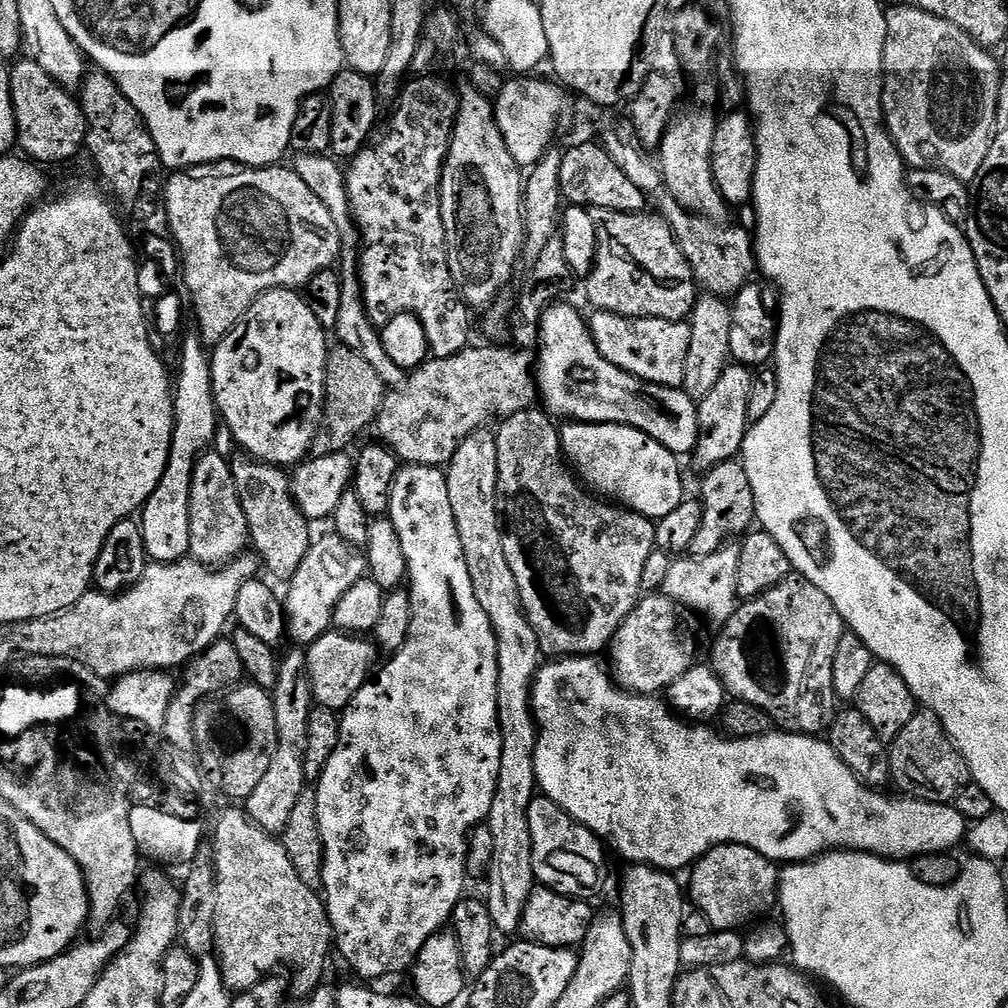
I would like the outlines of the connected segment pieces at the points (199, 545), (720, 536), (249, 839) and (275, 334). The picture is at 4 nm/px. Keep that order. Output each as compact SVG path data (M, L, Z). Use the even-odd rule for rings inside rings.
M205 450L196 459L192 474L192 489L190 490L190 556L191 559L205 566L223 566L229 560L235 560L237 556L245 551L250 537L246 514L242 514L242 502L236 493L234 474L229 461L227 459L224 461L218 453L212 451Z
M736 460L722 462L703 473L701 480L704 481L700 484L698 499L704 506L704 513L702 526L698 526L698 534L694 534L694 542L690 542L688 547L688 552L693 557L714 554L725 544L743 537L753 527L756 520L754 494L750 490L750 478L746 478L743 463Z
M230 806L216 820L216 829L212 832L212 848L216 851L214 855L214 867L216 869L216 889L218 890L218 906L214 910L214 955L220 964L221 976L224 979L225 986L233 993L244 992L250 986L254 986L258 982L262 982L264 977L273 975L277 970L285 964L288 968L296 971L296 977L293 975L290 980L290 992L293 997L307 998L321 987L324 976L324 967L328 964L328 951L331 953L334 948L334 937L332 935L332 924L328 920L328 910L324 906L321 893L317 889L306 886L306 882L302 882L302 878L298 874L298 870L294 870L294 862L290 862L288 851L284 849L283 843L273 833L264 831L258 827L253 820L248 819L243 811L240 812L239 807Z
M273 288L271 292L263 292L252 301L250 315L246 322L236 324L224 335L223 340L215 345L211 353L212 362L212 393L216 399L216 411L219 419L228 427L228 432L245 448L247 455L254 460L260 460L264 464L277 466L296 466L309 455L311 440L314 438L316 428L319 426L320 413L324 408L324 367L326 366L330 341L328 342L326 330L318 322L316 315L312 313L311 303L299 291L291 288Z

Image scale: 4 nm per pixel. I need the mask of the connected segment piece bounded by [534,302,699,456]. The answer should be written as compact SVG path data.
M558 302L545 309L543 318L538 325L538 341L540 350L536 352L534 375L537 393L543 409L554 418L556 416L577 423L590 424L622 424L642 430L648 437L654 438L660 445L677 456L689 455L695 451L699 428L697 426L697 405L683 389L662 387L639 380L636 376L621 370L602 358L601 352L593 342L591 329L587 321L570 306Z

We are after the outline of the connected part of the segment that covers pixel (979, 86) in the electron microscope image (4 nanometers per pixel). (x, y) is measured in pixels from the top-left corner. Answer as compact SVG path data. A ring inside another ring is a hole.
M897 6L897 8L888 8L884 13L884 53L882 54L882 66L884 75L882 77L882 91L878 96L878 104L882 109L882 124L892 143L904 157L905 165L912 168L923 168L931 166L940 169L941 172L949 172L954 178L965 182L970 182L982 170L982 162L990 150L990 145L994 140L994 116L990 111L988 113L988 104L984 101L984 80L980 76L992 76L996 72L996 64L991 60L989 53L979 45L973 43L964 32L958 30L956 26L917 8L906 8Z

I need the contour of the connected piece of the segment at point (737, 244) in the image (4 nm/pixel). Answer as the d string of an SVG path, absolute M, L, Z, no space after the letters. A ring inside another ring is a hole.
M664 196L658 209L681 250L687 264L691 266L697 287L709 295L730 298L749 283L749 274L756 270L755 245L751 233L738 226L724 226L720 223L683 208L676 199Z

